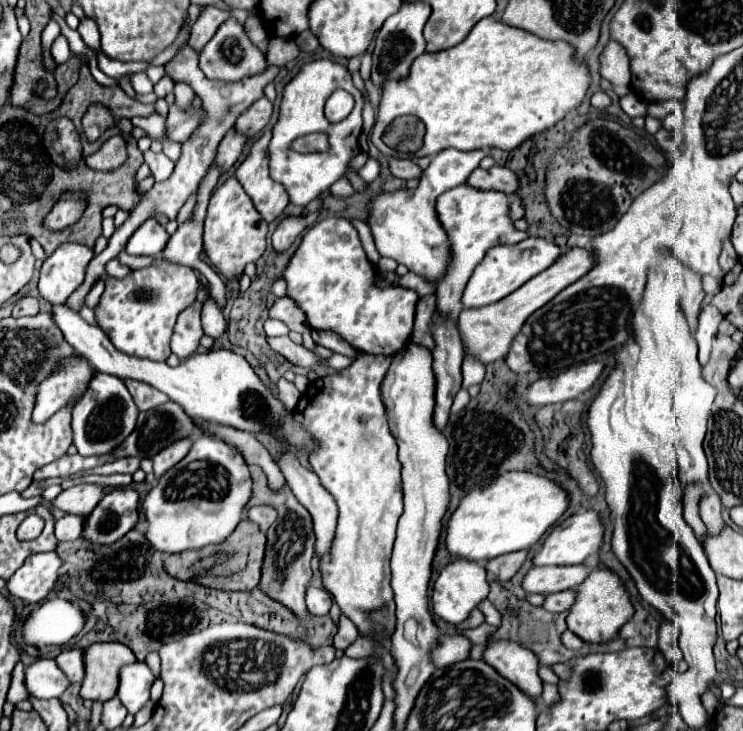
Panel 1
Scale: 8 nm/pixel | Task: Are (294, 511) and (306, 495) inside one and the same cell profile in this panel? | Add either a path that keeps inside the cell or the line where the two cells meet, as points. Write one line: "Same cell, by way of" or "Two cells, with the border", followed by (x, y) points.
Two cells, with the border (286, 484), (291, 488), (292, 494), (297, 498), (297, 501), (311, 514), (316, 537), (314, 554)

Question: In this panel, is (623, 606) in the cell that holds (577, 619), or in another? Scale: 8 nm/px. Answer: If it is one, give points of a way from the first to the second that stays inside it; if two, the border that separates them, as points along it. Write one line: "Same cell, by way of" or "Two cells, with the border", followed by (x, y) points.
Same cell, by way of (606, 616)

